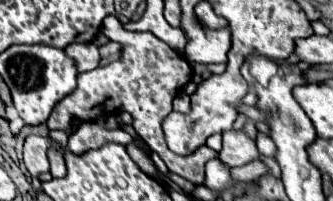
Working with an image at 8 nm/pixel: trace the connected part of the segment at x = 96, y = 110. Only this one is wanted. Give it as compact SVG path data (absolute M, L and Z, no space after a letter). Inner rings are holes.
M108 16L103 20L101 33L109 40L122 44L122 58L110 62L108 66L98 66L100 54L96 44L70 44L66 48L66 54L74 58L78 64L78 70L82 72L78 76L78 88L70 94L64 96L56 106L54 112L48 118L48 130L64 130L72 134L74 122L94 122L100 116L114 114L116 110L126 110L132 114L134 122L132 126L140 134L140 138L156 152L164 164L168 166L170 172L194 182L194 184L204 184L204 164L212 158L216 158L216 152L208 146L198 148L190 156L178 156L166 148L164 132L162 132L162 120L168 112L172 112L172 100L176 94L182 90L184 84L192 80L192 66L176 54L166 42L158 40L152 32L126 32L122 30L122 24L118 18ZM90 70L90 72L88 72ZM160 120L160 124L158 124Z

